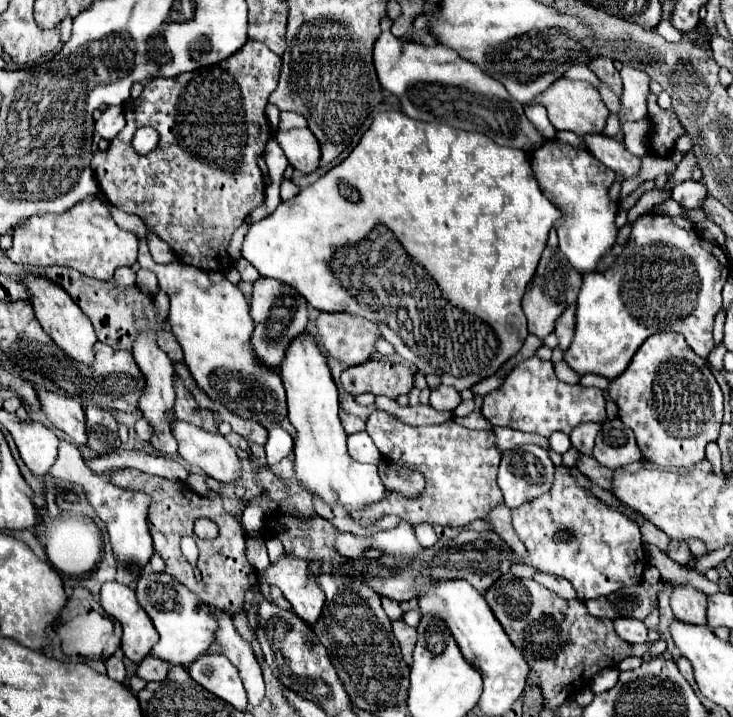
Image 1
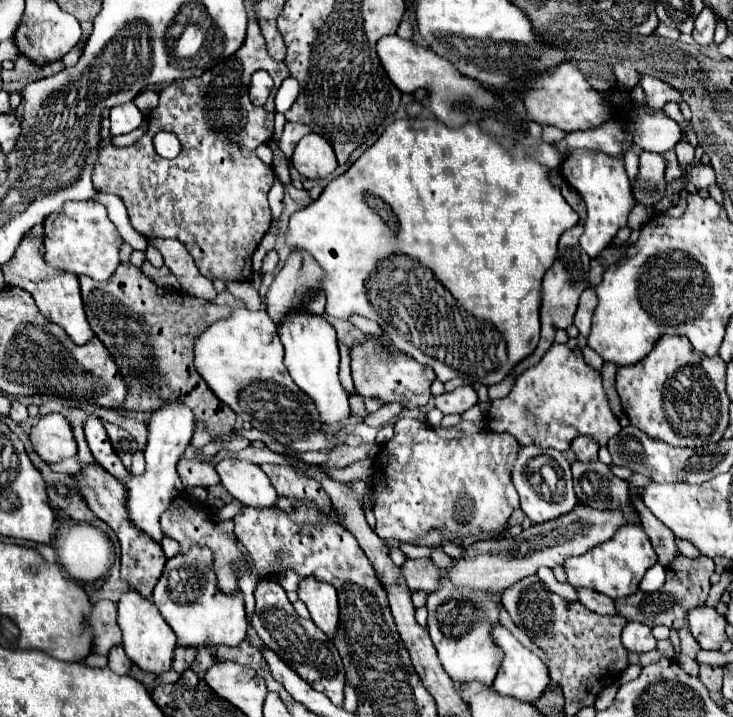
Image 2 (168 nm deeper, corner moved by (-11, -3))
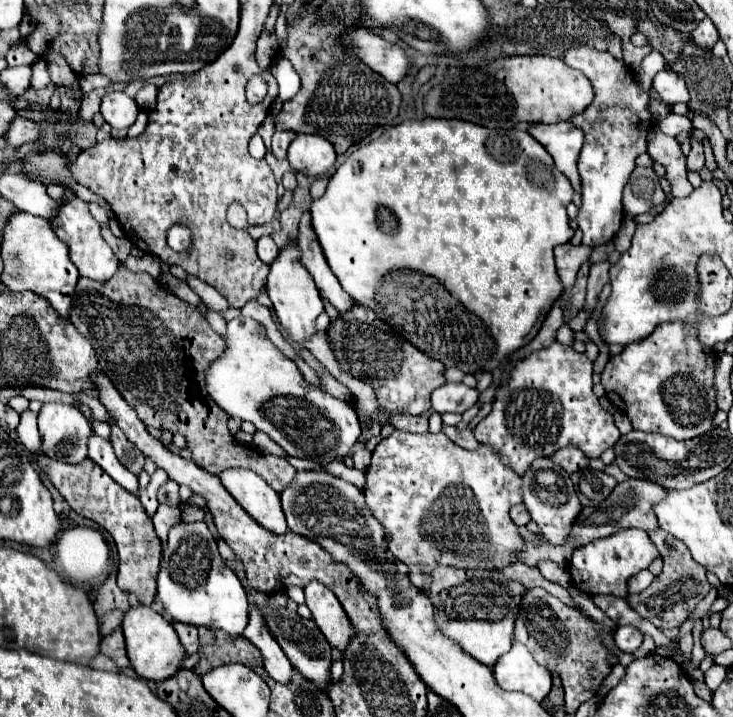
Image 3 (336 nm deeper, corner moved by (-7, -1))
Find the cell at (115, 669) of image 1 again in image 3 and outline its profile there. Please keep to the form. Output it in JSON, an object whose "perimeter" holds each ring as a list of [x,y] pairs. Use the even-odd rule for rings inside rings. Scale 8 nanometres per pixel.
{"perimeter":[[[117,629],[111,635],[103,637],[103,641],[101,641],[101,653],[107,655],[109,659],[113,659],[119,669],[129,667],[129,659],[127,659],[127,653],[125,653],[125,641],[123,641],[121,629]]]}

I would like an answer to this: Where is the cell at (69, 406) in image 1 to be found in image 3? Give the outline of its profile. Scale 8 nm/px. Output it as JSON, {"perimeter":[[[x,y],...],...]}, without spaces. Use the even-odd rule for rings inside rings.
{"perimeter":[[[91,435],[87,449],[89,449],[89,459],[95,461],[111,479],[115,479],[121,487],[125,487],[131,493],[137,491],[137,487],[139,487],[137,475],[133,475],[129,469],[125,469],[119,463],[119,459],[115,457],[115,451],[107,439],[103,439],[99,435]]]}

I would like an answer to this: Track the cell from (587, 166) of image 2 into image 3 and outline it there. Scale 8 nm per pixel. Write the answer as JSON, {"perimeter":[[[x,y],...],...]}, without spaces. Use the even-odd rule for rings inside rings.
{"perimeter":[[[573,47],[567,51],[567,55],[563,55],[563,61],[569,67],[579,69],[595,89],[591,107],[571,117],[587,119],[585,123],[591,123],[591,135],[587,135],[577,161],[583,195],[577,219],[583,231],[583,243],[595,247],[611,241],[621,227],[621,193],[635,167],[635,157],[647,151],[647,131],[653,125],[653,119],[647,111],[649,95],[637,87],[633,71],[625,63],[617,61],[611,53],[595,51],[591,47]]]}

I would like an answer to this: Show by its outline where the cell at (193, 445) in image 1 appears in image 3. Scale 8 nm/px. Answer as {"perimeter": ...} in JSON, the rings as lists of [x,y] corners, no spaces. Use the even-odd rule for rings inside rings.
{"perimeter":[[[231,467],[221,471],[219,479],[233,499],[265,529],[273,533],[287,531],[279,493],[273,491],[273,487],[267,485],[263,477],[243,467]]]}

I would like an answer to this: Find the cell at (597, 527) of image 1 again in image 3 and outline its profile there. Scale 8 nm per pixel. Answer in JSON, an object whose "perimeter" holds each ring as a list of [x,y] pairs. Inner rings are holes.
{"perimeter":[[[623,529],[611,537],[591,541],[589,545],[575,549],[573,557],[569,561],[569,573],[571,573],[573,585],[591,597],[599,595],[599,593],[615,595],[615,597],[627,597],[629,577],[647,569],[657,555],[659,555],[659,551],[645,531]]]}

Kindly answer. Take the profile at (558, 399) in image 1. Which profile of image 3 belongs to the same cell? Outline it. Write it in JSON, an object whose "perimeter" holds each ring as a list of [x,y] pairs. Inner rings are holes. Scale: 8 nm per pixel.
{"perimeter":[[[553,341],[547,349],[505,369],[491,413],[475,427],[475,439],[499,451],[501,459],[519,475],[535,457],[551,457],[557,449],[575,445],[589,459],[599,457],[619,439],[613,415],[607,413],[593,393],[593,363],[571,345]]]}

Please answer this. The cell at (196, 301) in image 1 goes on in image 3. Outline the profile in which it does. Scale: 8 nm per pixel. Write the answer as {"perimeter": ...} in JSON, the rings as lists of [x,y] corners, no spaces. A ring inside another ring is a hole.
{"perimeter":[[[235,317],[227,323],[227,335],[223,353],[207,367],[205,371],[205,387],[213,401],[231,417],[241,421],[251,421],[257,431],[267,433],[277,445],[281,445],[289,455],[311,459],[317,463],[327,463],[329,459],[343,457],[351,451],[357,437],[361,435],[361,425],[357,413],[351,405],[331,397],[329,393],[309,385],[299,373],[295,361],[285,357],[267,335],[261,333],[261,323],[251,317]]]}

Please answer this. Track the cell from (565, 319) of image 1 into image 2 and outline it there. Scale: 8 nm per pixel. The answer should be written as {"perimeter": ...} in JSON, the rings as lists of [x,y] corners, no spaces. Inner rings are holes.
{"perimeter":[[[589,287],[589,289],[581,295],[579,309],[577,309],[577,313],[575,313],[575,327],[581,331],[581,335],[589,335],[591,317],[593,317],[595,307],[597,307],[597,293],[595,293],[593,287]]]}

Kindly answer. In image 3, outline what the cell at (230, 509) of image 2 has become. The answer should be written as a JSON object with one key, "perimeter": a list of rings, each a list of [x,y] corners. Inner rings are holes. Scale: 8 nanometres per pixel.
{"perimeter":[[[207,521],[177,523],[171,527],[169,541],[163,545],[161,571],[157,575],[157,599],[163,605],[165,617],[173,623],[221,629],[231,637],[243,635],[247,627],[247,593],[237,575],[227,569],[219,557],[217,541],[209,531]]]}

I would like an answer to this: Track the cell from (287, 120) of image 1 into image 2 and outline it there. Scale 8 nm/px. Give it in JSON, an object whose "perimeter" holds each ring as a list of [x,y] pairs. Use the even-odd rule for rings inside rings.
{"perimeter":[[[287,123],[287,125],[285,125],[283,135],[281,135],[281,139],[279,139],[279,149],[285,153],[287,159],[291,159],[295,145],[297,145],[299,139],[305,137],[309,131],[311,131],[311,129],[309,129],[307,125],[303,125],[303,123]]]}

